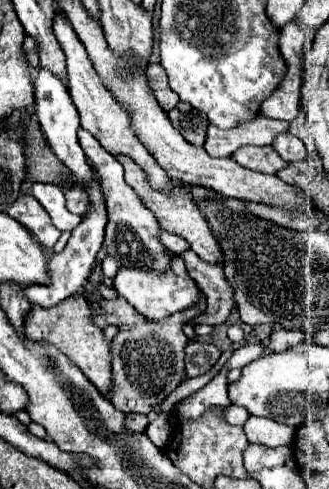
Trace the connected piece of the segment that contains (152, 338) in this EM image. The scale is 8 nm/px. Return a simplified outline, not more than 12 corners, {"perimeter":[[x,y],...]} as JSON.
{"perimeter":[[122,296],[94,304],[110,344],[108,400],[148,416],[186,378],[182,326],[146,320]]}

